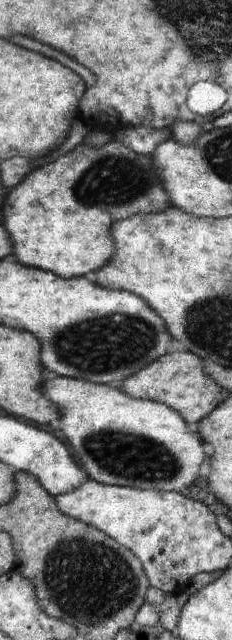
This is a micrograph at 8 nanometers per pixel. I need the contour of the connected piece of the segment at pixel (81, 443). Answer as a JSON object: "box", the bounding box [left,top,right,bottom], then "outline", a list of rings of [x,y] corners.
{"box":[43,371,206,492],"outline":[[[50,371],[45,372],[43,391],[61,410],[63,416],[57,427],[66,435],[75,458],[93,481],[120,487],[134,486],[176,492],[184,492],[188,486],[196,482],[200,466],[206,458],[202,438],[192,430],[192,426],[188,428],[185,417],[169,405],[131,397],[122,388],[110,388],[100,383],[60,376]]]}

